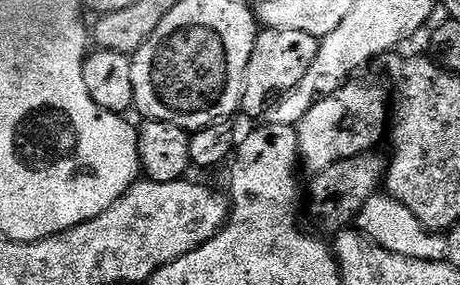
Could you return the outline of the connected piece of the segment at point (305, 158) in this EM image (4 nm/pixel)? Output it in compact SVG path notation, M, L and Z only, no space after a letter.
M350 80L334 94L317 99L295 128L299 158L309 172L331 168L331 164L339 164L339 160L372 151L373 142L380 140L384 130L386 133L387 102L385 106L384 92L377 86L357 81Z

